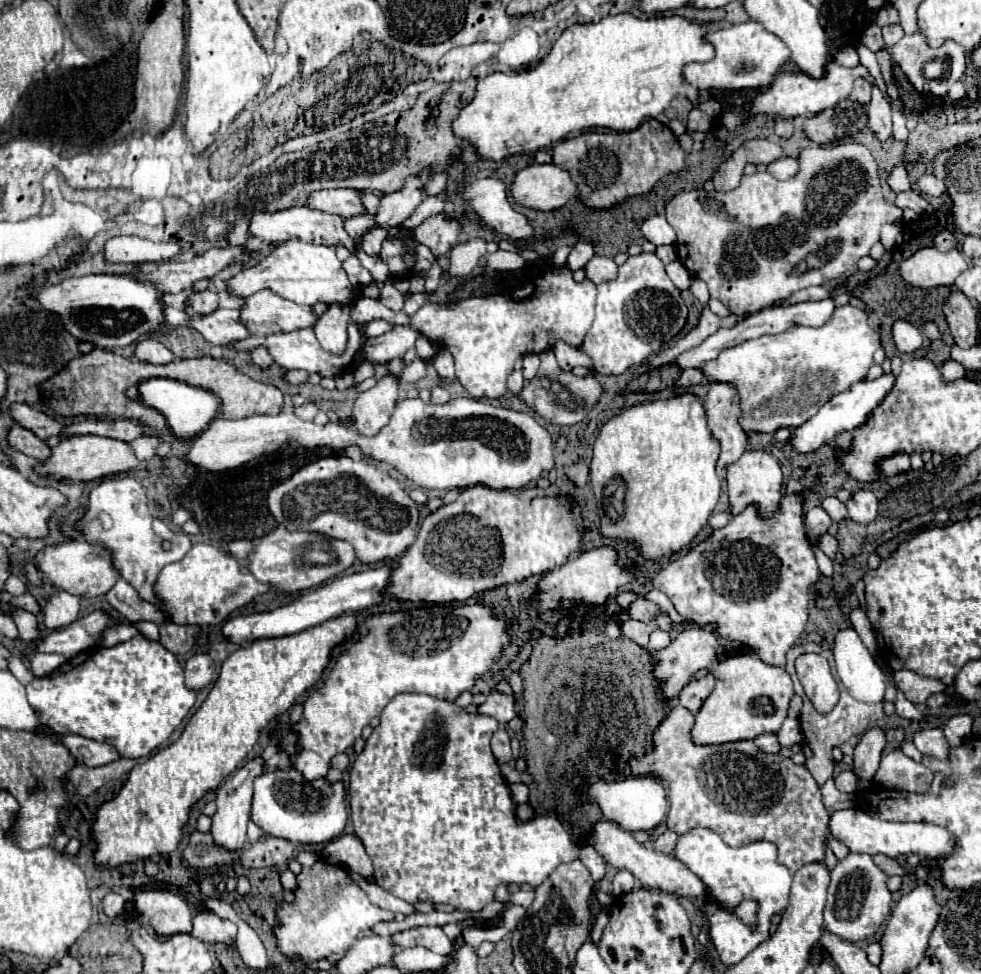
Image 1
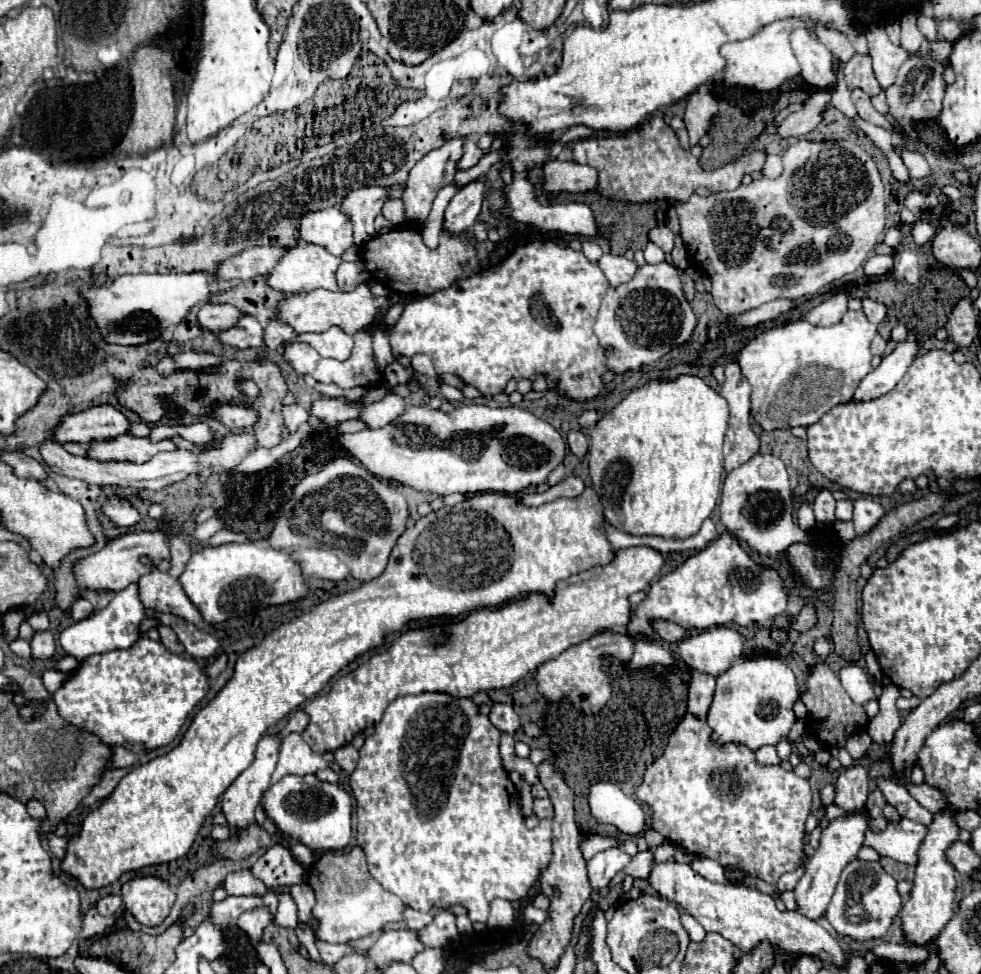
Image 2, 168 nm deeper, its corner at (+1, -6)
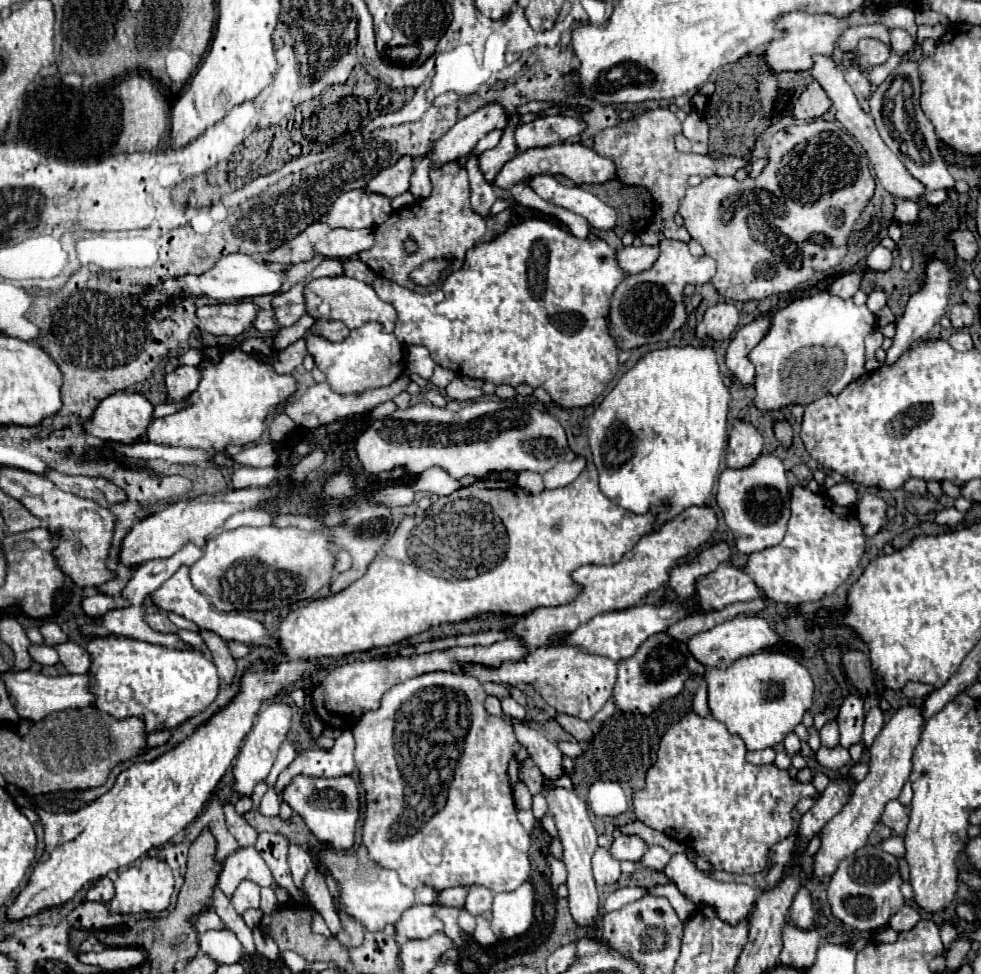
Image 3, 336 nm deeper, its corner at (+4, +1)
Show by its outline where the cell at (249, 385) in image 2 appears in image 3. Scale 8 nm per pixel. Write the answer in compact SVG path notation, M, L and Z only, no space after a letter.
M242 351L222 353L218 363L202 361L198 369L202 371L202 381L188 397L192 405L176 415L152 421L142 437L144 443L166 447L198 447L204 451L222 451L226 445L252 443L264 433L266 417L296 391L294 377L278 375L272 365L260 363Z

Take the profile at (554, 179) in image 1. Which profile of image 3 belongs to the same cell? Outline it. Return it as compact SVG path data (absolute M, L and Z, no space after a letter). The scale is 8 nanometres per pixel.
M560 143L552 147L542 147L542 149L528 149L508 161L496 176L493 184L502 188L510 189L513 185L530 179L532 175L540 173L550 173L550 175L564 175L572 179L574 183L604 183L614 177L614 165L610 159L600 157L594 153L590 147L584 147L582 143Z

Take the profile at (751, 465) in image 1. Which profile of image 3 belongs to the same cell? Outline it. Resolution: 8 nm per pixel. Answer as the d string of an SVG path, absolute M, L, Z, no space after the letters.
M762 453L748 467L722 471L718 481L718 507L736 537L738 551L756 553L778 545L790 519L790 489L782 461L770 453Z

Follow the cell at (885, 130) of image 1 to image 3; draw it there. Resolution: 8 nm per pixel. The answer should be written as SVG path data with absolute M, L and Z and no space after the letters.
M860 39L858 49L856 51L848 51L844 53L844 61L842 67L850 69L850 67L858 67L864 73L870 73L876 65L882 65L888 59L890 49L876 41L876 39Z

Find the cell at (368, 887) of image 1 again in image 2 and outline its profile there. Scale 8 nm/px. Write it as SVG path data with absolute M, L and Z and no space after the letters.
M413 908L405 910L405 924L411 930L423 930L431 920L433 920L433 916L427 914L427 912L419 912L419 910L413 910Z

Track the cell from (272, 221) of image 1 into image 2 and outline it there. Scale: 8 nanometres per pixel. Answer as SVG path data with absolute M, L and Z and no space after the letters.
M325 208L309 212L301 218L299 236L307 242L327 248L331 254L341 256L353 246L353 224L351 218L339 208Z

